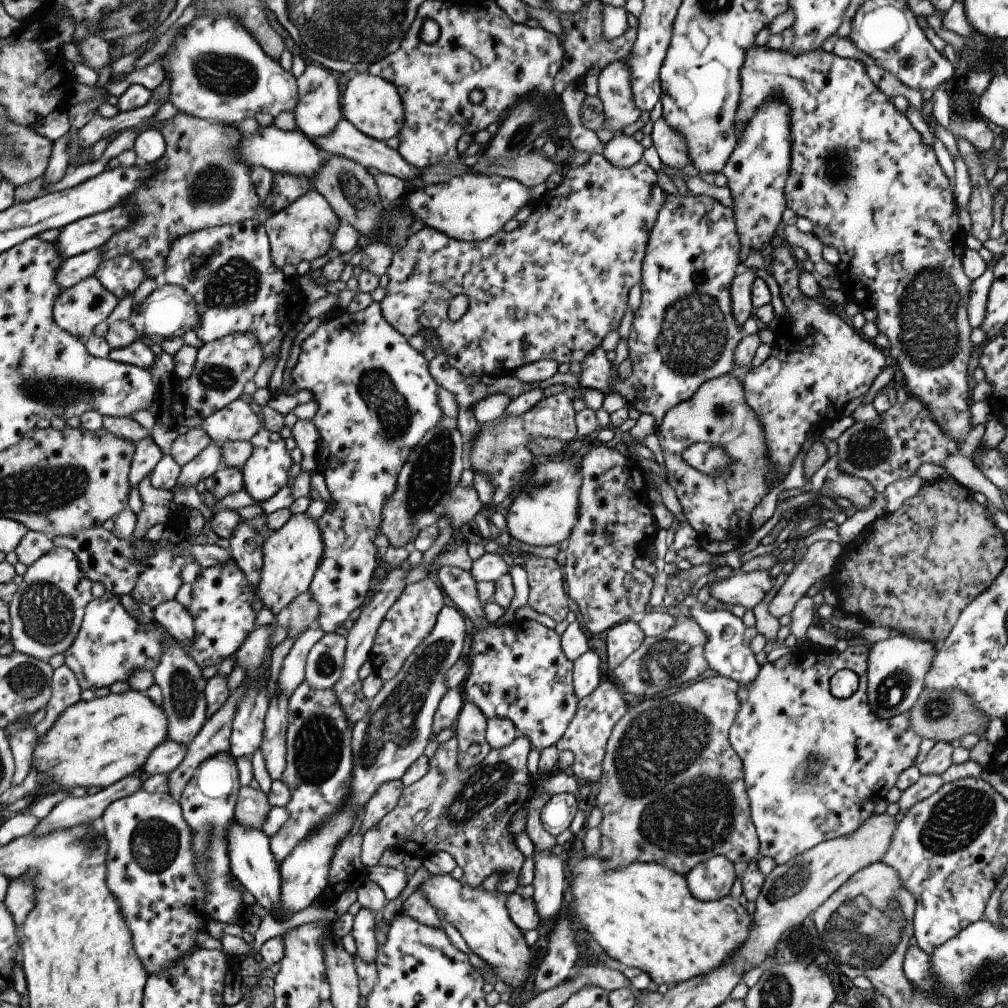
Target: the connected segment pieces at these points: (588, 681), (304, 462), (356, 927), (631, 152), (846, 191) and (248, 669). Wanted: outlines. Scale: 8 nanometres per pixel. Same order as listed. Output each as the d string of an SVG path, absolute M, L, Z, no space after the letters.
M587 649L572 662L572 685L578 700L587 696L600 683L599 678L599 657L593 650Z
M297 418L291 429L291 436L302 454L300 470L311 474L315 470L318 449L318 432L309 418Z
M361 907L354 915L351 927L351 936L353 937L356 953L368 963L373 963L378 944L375 943L373 931L376 927L374 912L367 907Z
M622 132L615 133L603 145L602 157L613 166L629 168L643 158L643 149L632 136L624 136Z
M754 44L751 45L746 51L745 51L745 56L743 59L743 62L741 63L739 72L738 72L738 77L739 77L739 84L740 84L740 90L739 90L739 96L738 96L738 102L736 105L736 111L734 114L734 127L736 130L737 136L739 136L740 132L743 130L743 127L745 126L745 123L754 115L754 112L762 105L764 100L767 97L776 97L777 99L780 99L781 101L784 101L784 103L787 105L788 108L788 121L789 121L789 134L790 134L790 153L789 153L789 170L788 170L788 175L786 178L786 181L784 182L784 199L786 200L786 207L790 208L797 217L802 216L807 218L807 220L811 221L812 224L812 233L815 235L815 238L819 240L819 242L822 244L822 246L828 246L831 248L834 248L837 250L839 253L839 260L838 260L838 266L836 268L837 270L837 276L839 278L839 281L841 283L841 286L839 290L841 290L844 293L844 296L846 298L852 298L853 299L853 304L856 305L861 305L862 307L871 307L874 308L877 311L877 316L873 321L876 321L878 332L885 334L889 340L889 354L891 358L895 359L896 365L897 365L897 380L899 381L900 384L903 385L903 388L908 392L909 396L917 397L925 406L926 409L930 412L930 415L932 416L932 419L942 428L942 431L950 438L951 444L953 444L955 441L960 442L960 445L963 443L963 440L966 437L967 432L973 427L970 426L969 424L969 399L967 398L967 360L969 360L969 353L972 350L973 345L970 343L970 332L973 330L968 323L968 318L966 315L966 302L967 302L967 297L968 297L968 290L970 287L970 284L973 282L972 280L969 280L966 276L965 273L963 272L962 266L961 266L961 259L962 259L962 254L964 253L965 247L965 232L964 230L959 226L958 223L958 216L956 213L957 206L954 203L953 200L953 193L952 193L952 188L949 184L949 181L947 180L947 177L943 174L943 171L941 170L941 167L939 166L938 160L936 159L934 150L932 149L932 146L927 146L923 142L922 136L916 131L916 125L912 124L910 120L904 115L904 113L901 113L900 111L897 111L895 107L893 107L893 103L891 103L891 99L887 98L884 93L882 93L872 82L871 79L868 77L868 74L865 72L866 66L863 66L859 61L853 60L853 59L846 59L843 57L838 57L835 53L833 52L826 52L823 47L816 48L815 50L812 51L807 51L807 52L802 52L802 53L797 53L792 55L791 53L788 53L785 49L769 49L765 45L763 46L757 46Z
M259 625L254 627L245 640L239 645L234 652L234 667L243 668L244 678L242 684L244 689L237 699L235 710L233 711L232 729L228 740L229 750L233 758L247 757L248 759L259 748L264 729L264 716L268 707L267 698L267 678L268 670L264 663L269 659L271 650L283 642L288 636L288 628L278 625Z

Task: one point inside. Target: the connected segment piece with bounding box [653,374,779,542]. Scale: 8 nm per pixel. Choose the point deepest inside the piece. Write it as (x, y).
(717, 508)

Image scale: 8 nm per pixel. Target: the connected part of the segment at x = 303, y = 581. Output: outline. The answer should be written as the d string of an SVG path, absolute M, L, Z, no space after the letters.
M305 513L291 515L281 528L274 530L262 542L262 565L257 584L252 588L255 599L273 614L287 608L296 596L308 589L323 545L320 530L313 519Z

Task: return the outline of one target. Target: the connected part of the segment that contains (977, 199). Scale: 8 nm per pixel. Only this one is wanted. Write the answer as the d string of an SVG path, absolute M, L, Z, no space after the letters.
M956 138L958 154L965 163L972 191L967 204L970 216L969 234L977 240L983 241L989 236L991 228L991 203L988 182L983 177L983 167L978 156L974 153L974 146L965 139Z

